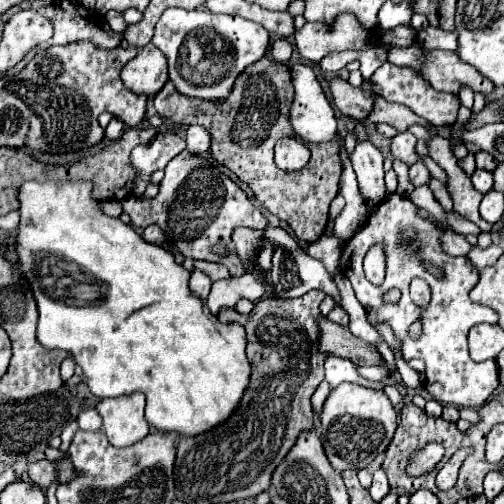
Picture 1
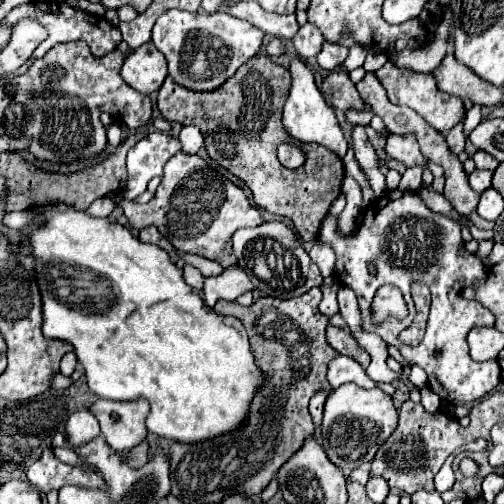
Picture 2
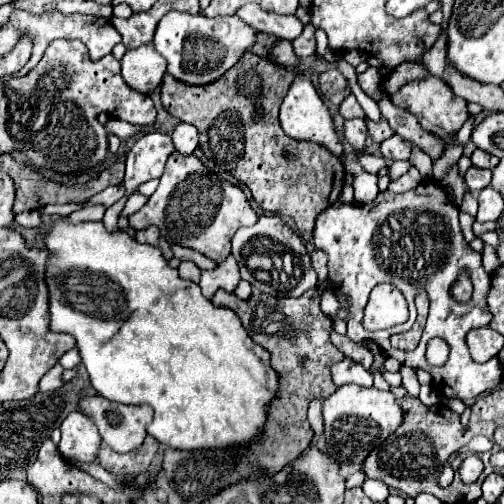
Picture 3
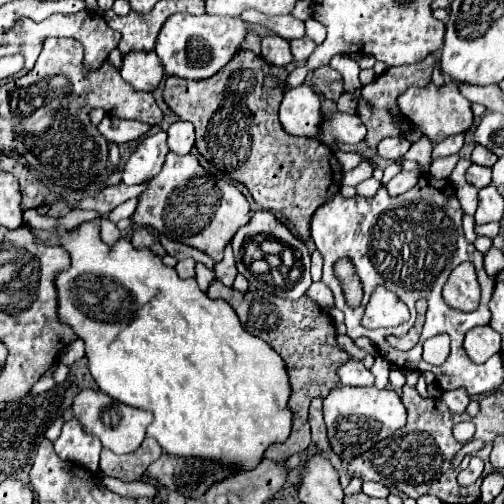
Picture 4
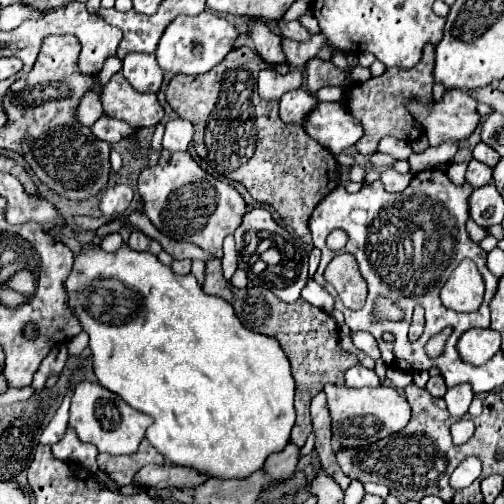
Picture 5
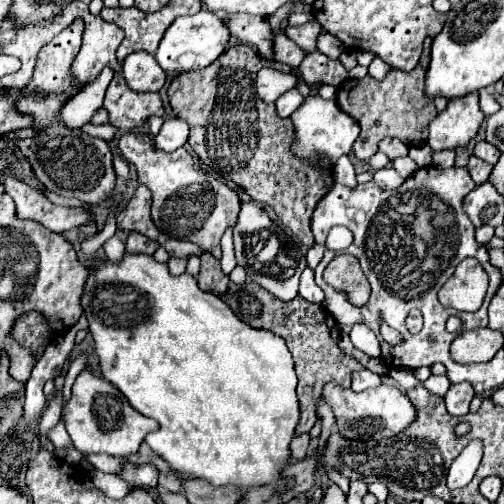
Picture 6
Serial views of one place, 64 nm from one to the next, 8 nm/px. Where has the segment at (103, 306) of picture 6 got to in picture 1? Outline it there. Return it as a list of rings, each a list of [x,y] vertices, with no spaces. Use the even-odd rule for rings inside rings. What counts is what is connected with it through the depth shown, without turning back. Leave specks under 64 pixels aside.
[[[84,180],[82,182],[26,182],[20,188],[20,196],[18,196],[20,198],[18,254],[20,254],[24,276],[28,276],[28,280],[30,280],[32,292],[36,296],[38,312],[40,312],[36,336],[46,348],[68,350],[74,356],[76,364],[84,370],[84,378],[86,378],[90,392],[96,394],[98,398],[114,398],[114,396],[128,396],[134,392],[142,392],[148,402],[146,420],[150,426],[154,426],[158,432],[176,432],[176,434],[188,436],[188,438],[200,436],[200,434],[220,426],[234,414],[234,410],[238,408],[238,404],[250,384],[252,366],[246,358],[246,332],[240,324],[234,324],[234,322],[222,324],[220,320],[216,320],[216,316],[212,316],[212,312],[208,310],[204,300],[200,296],[192,294],[192,290],[188,288],[188,270],[174,262],[172,252],[164,250],[162,246],[148,244],[146,240],[142,240],[140,234],[134,232],[132,226],[120,222],[118,218],[110,218],[110,216],[102,214],[98,208],[98,202],[92,200],[90,188],[92,188],[92,182],[84,182]]]

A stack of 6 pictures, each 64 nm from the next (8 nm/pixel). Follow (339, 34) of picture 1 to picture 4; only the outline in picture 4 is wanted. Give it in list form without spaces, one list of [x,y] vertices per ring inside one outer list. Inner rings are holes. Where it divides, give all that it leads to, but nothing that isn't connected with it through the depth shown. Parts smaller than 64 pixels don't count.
[[[308,36],[290,42],[290,50],[292,50],[294,62],[304,62],[304,60],[308,60],[308,56],[314,52],[314,48],[316,48],[316,42],[310,40]]]

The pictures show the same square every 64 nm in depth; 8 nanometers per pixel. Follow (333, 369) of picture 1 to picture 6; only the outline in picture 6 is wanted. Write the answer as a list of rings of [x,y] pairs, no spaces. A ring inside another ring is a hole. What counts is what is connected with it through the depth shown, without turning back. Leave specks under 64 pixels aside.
[[[360,370],[352,374],[352,390],[354,392],[362,392],[368,388],[376,388],[382,384],[382,378],[370,370]]]

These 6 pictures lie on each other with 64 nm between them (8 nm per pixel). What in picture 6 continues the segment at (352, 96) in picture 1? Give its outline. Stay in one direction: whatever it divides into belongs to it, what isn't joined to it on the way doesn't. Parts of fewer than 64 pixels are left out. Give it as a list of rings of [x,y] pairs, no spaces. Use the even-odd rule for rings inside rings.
[[[320,52],[306,54],[298,66],[298,72],[308,84],[320,80],[324,84],[340,86],[344,80],[348,80],[348,70],[338,60],[328,60],[328,56],[322,56]]]

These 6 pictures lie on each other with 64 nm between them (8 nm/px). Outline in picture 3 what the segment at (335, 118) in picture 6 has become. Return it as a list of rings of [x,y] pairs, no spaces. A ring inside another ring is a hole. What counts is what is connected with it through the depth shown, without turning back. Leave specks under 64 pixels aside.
[[[352,118],[352,120],[344,120],[344,138],[356,146],[356,150],[360,150],[366,142],[366,124],[362,118]]]

